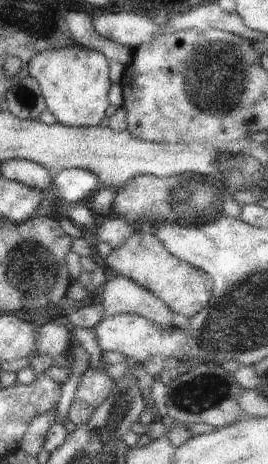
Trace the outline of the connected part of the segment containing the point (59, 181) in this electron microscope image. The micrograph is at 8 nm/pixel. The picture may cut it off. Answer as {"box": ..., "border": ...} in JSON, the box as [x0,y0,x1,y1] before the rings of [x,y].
{"box":[51,169,102,202],"border":[[[64,169],[53,175],[51,196],[64,202],[80,202],[102,188],[100,179],[92,171]]]}

